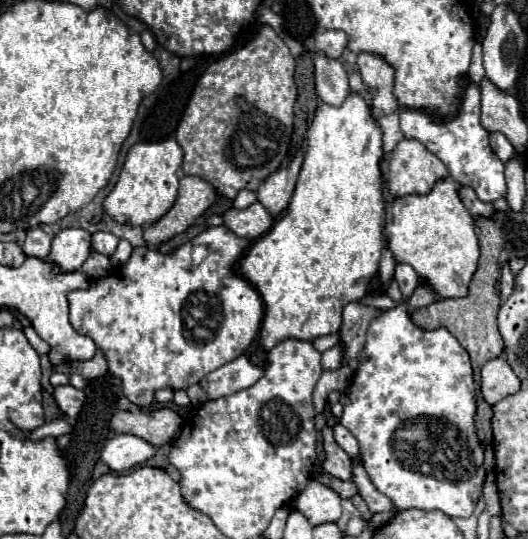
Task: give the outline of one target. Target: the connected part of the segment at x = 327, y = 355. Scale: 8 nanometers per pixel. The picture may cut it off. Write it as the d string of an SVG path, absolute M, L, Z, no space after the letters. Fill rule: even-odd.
M334 346L322 354L322 368L336 370L340 366L340 360L342 360L342 350L338 346Z

